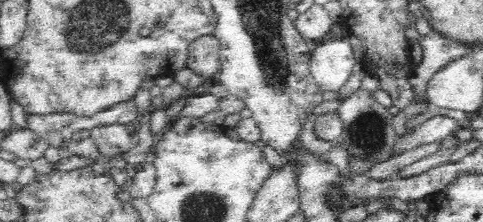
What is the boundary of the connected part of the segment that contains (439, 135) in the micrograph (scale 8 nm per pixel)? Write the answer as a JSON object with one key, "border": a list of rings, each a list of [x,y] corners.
{"border":[[[434,115],[430,119],[424,121],[421,125],[416,127],[416,131],[412,133],[405,133],[399,136],[395,144],[394,157],[397,154],[405,151],[415,149],[424,144],[440,143],[444,138],[456,134],[460,127],[458,127],[458,120],[448,115]]]}

